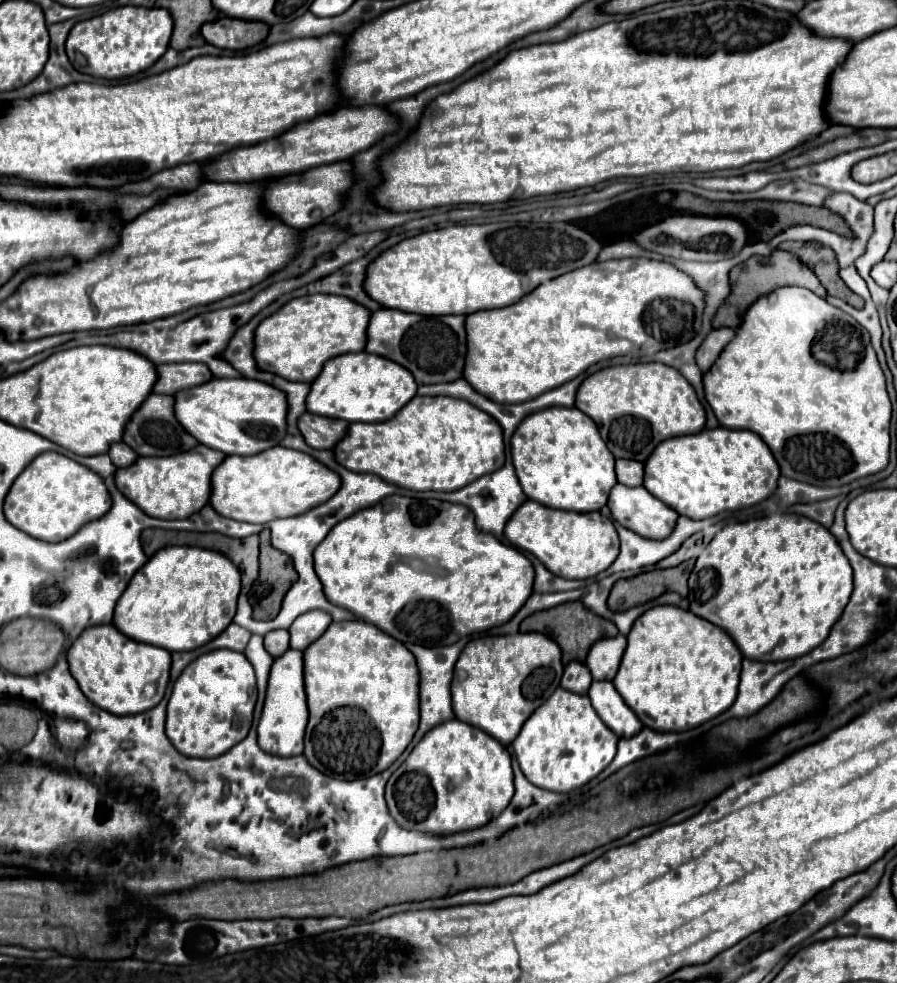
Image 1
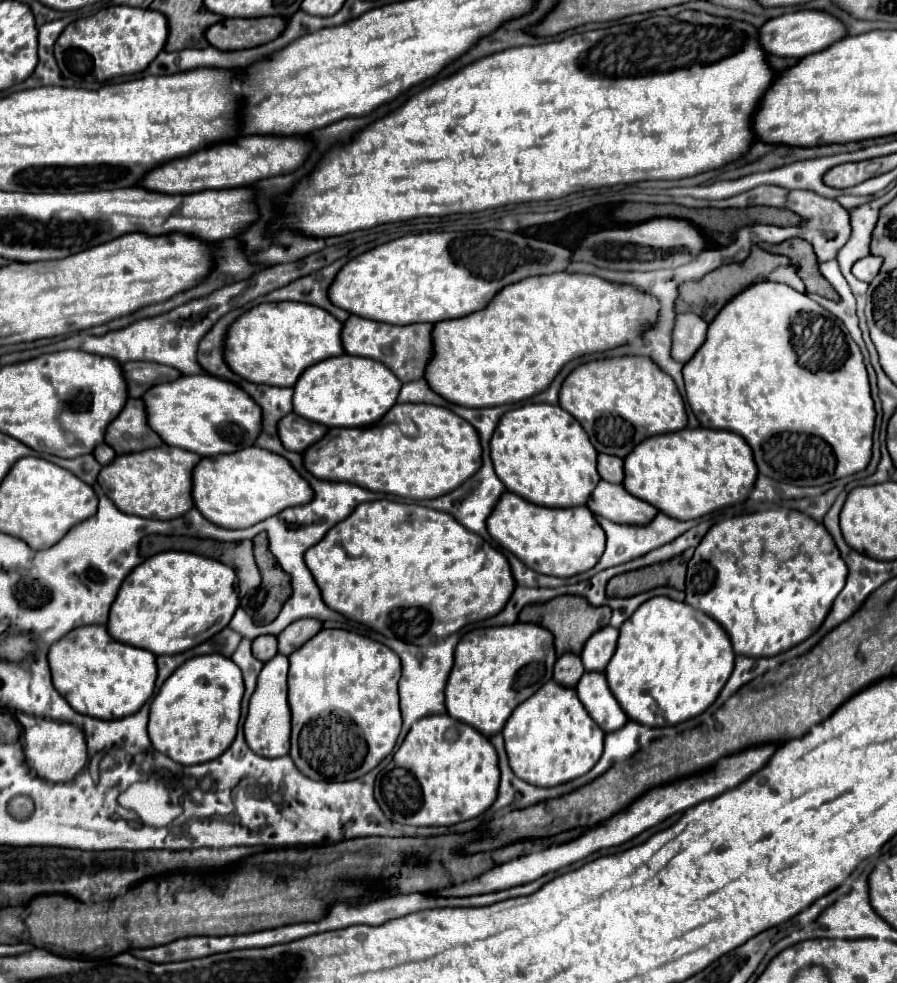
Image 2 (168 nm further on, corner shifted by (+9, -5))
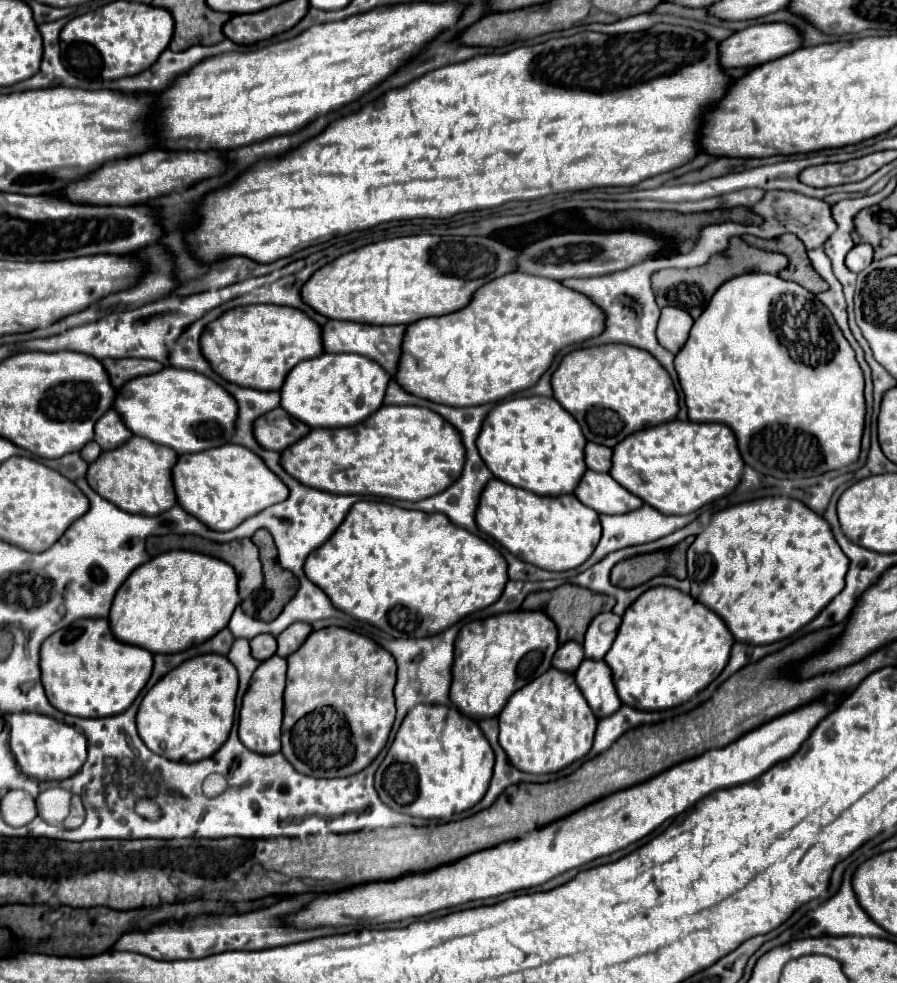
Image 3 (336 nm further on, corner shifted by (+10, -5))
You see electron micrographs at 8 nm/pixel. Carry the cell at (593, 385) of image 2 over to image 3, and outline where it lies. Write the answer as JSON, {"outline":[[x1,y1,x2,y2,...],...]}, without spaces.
{"outline":[[601,345,569,353,551,377,553,397,575,417,587,441,615,447,625,437,675,421,679,397,669,373,643,349,629,345]]}

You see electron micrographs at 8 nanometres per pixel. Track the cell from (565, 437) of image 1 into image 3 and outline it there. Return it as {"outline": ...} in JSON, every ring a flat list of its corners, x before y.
{"outline":[[519,397,495,405,477,439,479,455,497,479,541,497,575,493,587,471,585,445,577,421,551,397]]}

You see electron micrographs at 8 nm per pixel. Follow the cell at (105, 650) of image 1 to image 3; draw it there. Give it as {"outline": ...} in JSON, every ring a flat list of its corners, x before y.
{"outline":[[77,619,41,645,41,679,51,705,75,717,119,715,135,701,153,669,153,655,117,641,107,619]]}

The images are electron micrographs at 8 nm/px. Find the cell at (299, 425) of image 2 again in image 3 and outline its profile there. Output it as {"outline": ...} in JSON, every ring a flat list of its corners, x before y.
{"outline":[[281,407,265,413,261,419,255,421,257,441,261,441,261,445,269,451,285,451,289,445,297,443,309,431,311,429,305,423,291,417]]}

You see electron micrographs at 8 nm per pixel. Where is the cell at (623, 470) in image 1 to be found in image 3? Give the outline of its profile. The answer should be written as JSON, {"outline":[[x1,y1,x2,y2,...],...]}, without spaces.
{"outline":[[587,445,585,447,585,463,589,469,593,469,597,473,609,473,611,457,613,457,613,451,605,449,603,445]]}

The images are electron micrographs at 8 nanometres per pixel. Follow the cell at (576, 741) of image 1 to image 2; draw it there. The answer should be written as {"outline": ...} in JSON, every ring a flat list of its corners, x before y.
{"outline":[[552,679,530,701,514,709,514,717,506,721,502,735,514,773,538,787,554,787,582,777,596,765,604,745,604,733,580,703,576,689,558,685]]}

